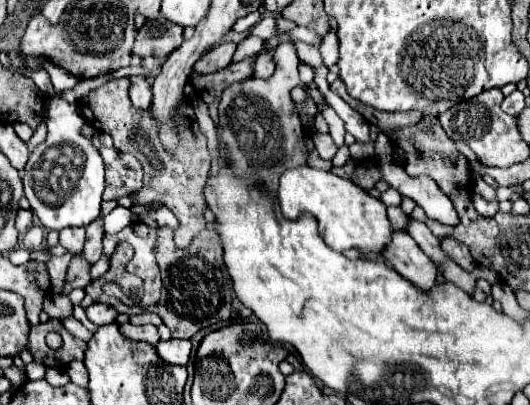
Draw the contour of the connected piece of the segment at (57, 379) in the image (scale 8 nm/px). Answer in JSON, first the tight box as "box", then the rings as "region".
{"box":[46,368,70,386],"region":[[[48,368],[46,372],[46,380],[52,384],[52,386],[64,386],[70,382],[68,374],[64,370],[56,370],[56,368]]]}

